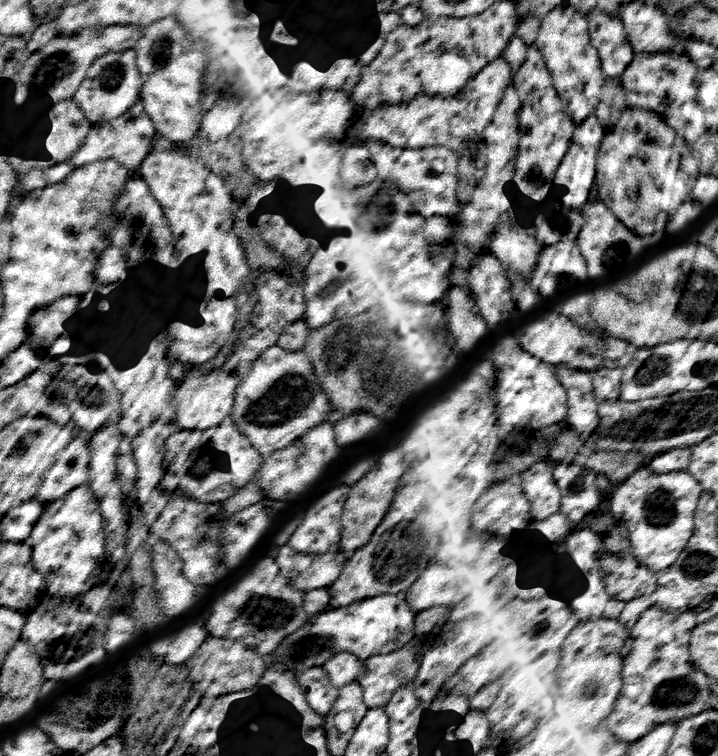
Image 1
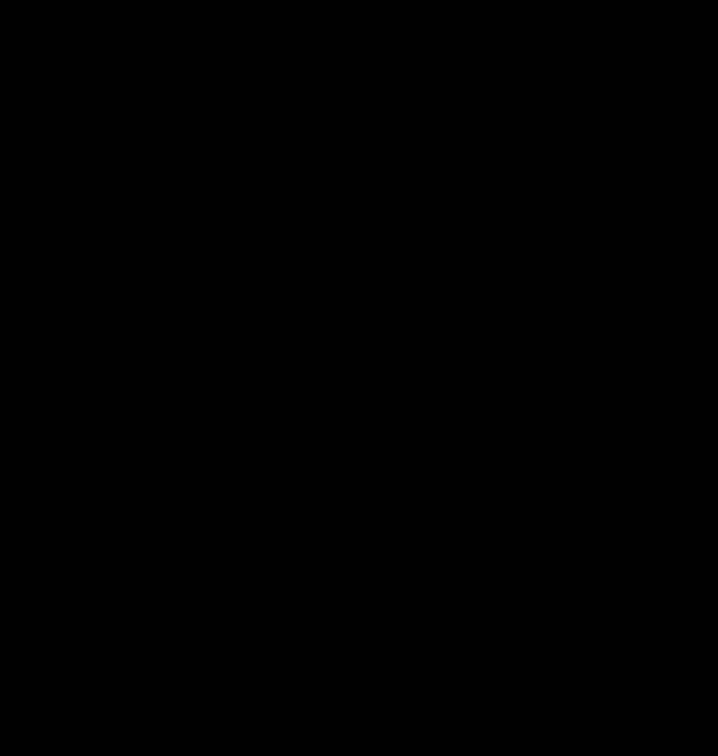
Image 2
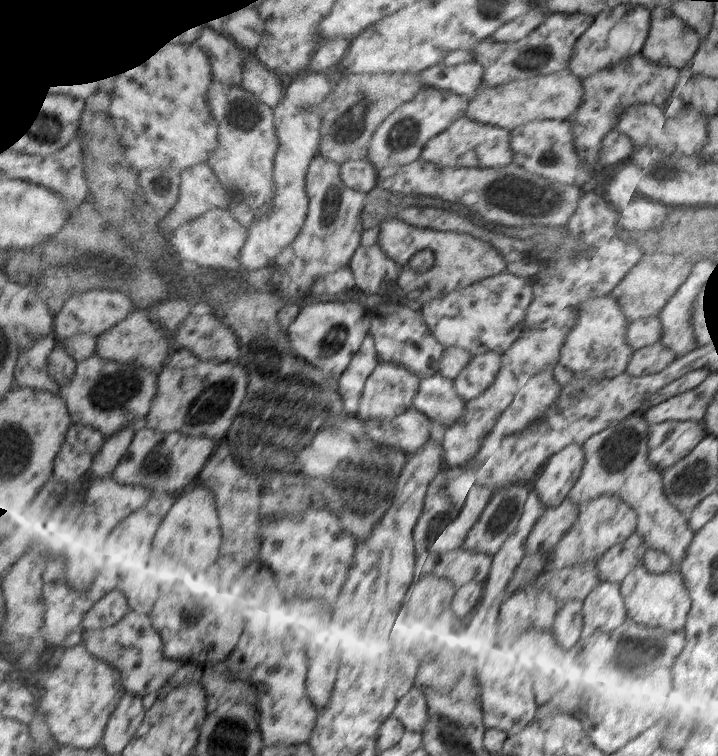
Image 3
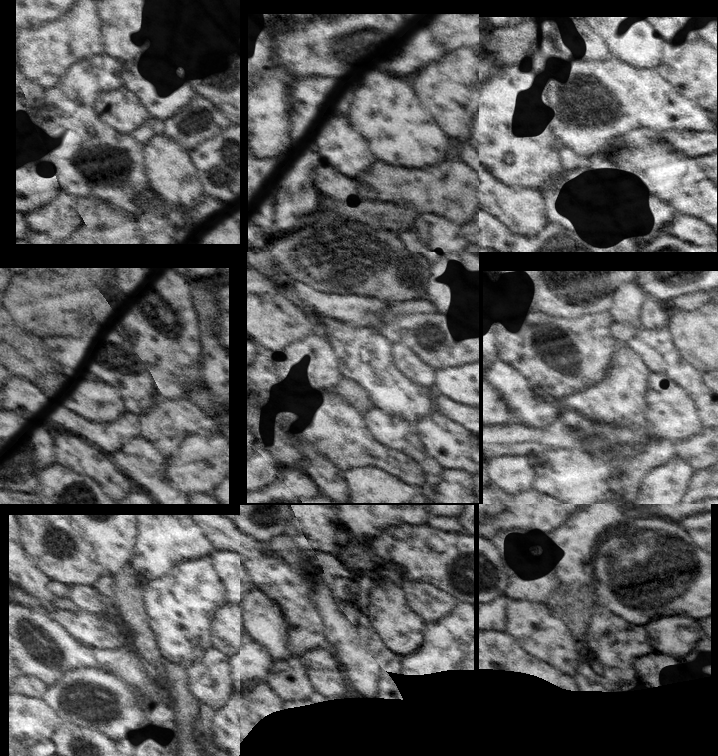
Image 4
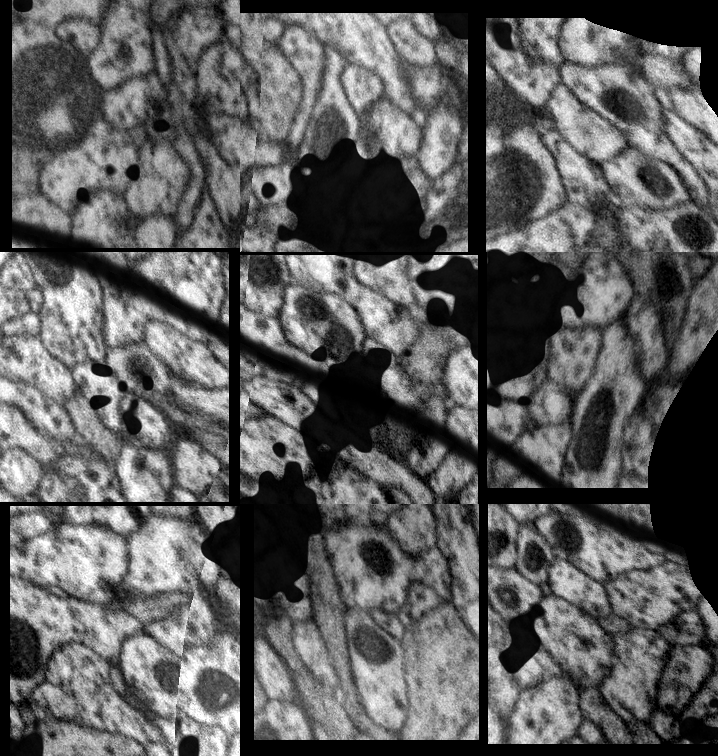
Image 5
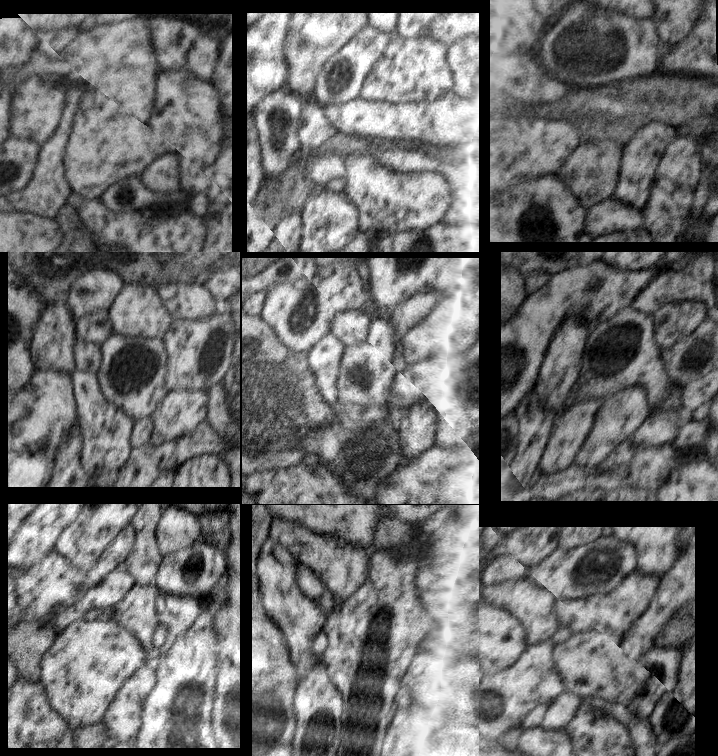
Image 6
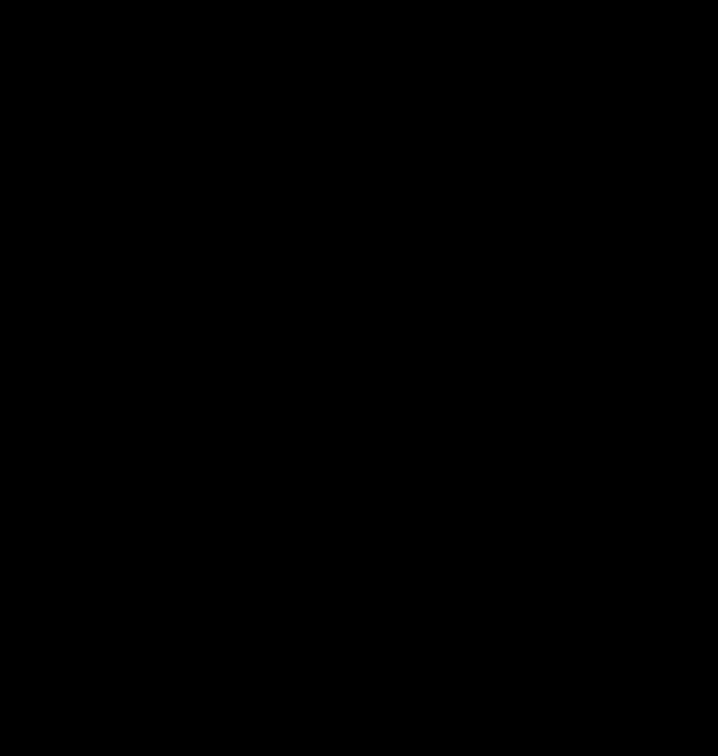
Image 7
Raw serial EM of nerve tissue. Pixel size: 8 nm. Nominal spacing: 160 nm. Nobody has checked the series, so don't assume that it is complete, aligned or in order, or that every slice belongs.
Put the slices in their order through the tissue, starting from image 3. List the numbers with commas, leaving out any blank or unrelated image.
3, 6, 1, 5, 4

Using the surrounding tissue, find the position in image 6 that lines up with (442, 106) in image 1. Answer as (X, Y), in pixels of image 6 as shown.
(51, 461)

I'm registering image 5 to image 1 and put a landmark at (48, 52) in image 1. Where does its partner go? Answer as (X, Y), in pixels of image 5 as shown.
(663, 121)

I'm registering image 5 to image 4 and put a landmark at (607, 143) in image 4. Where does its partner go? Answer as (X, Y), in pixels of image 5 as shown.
(449, 166)

